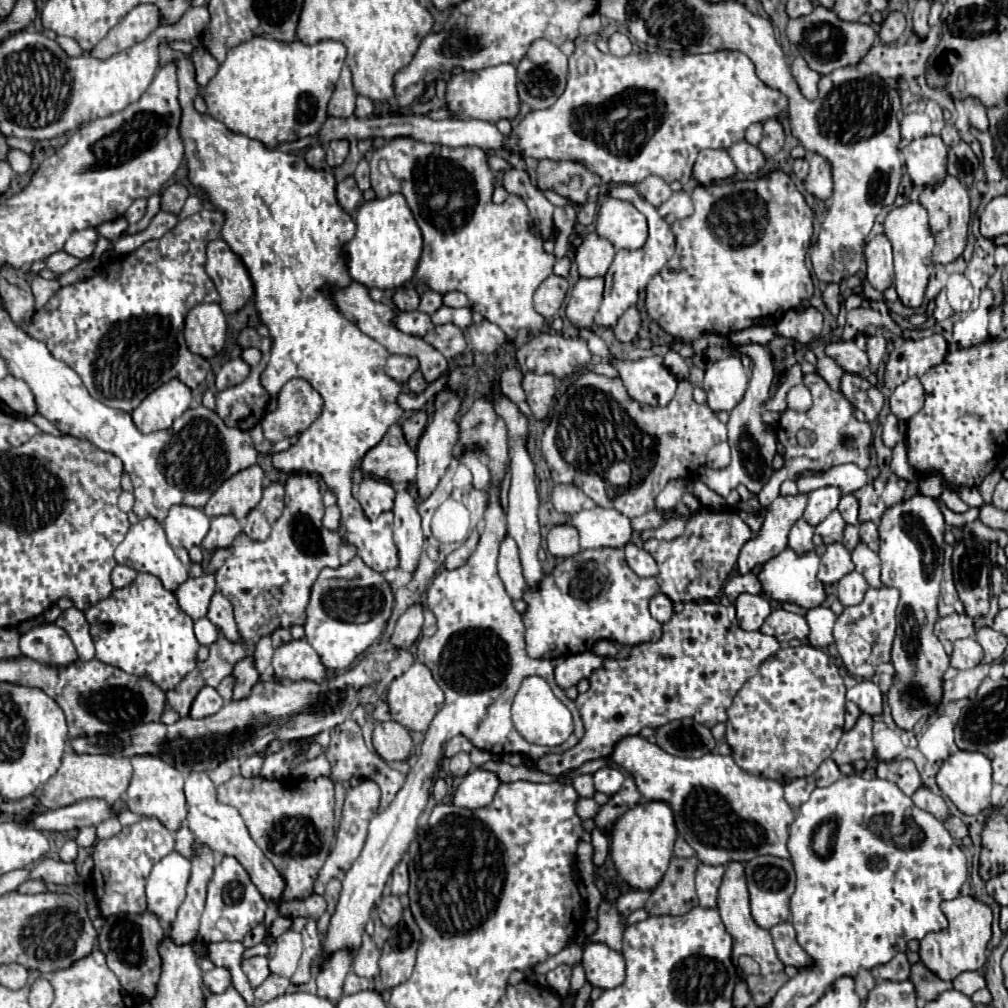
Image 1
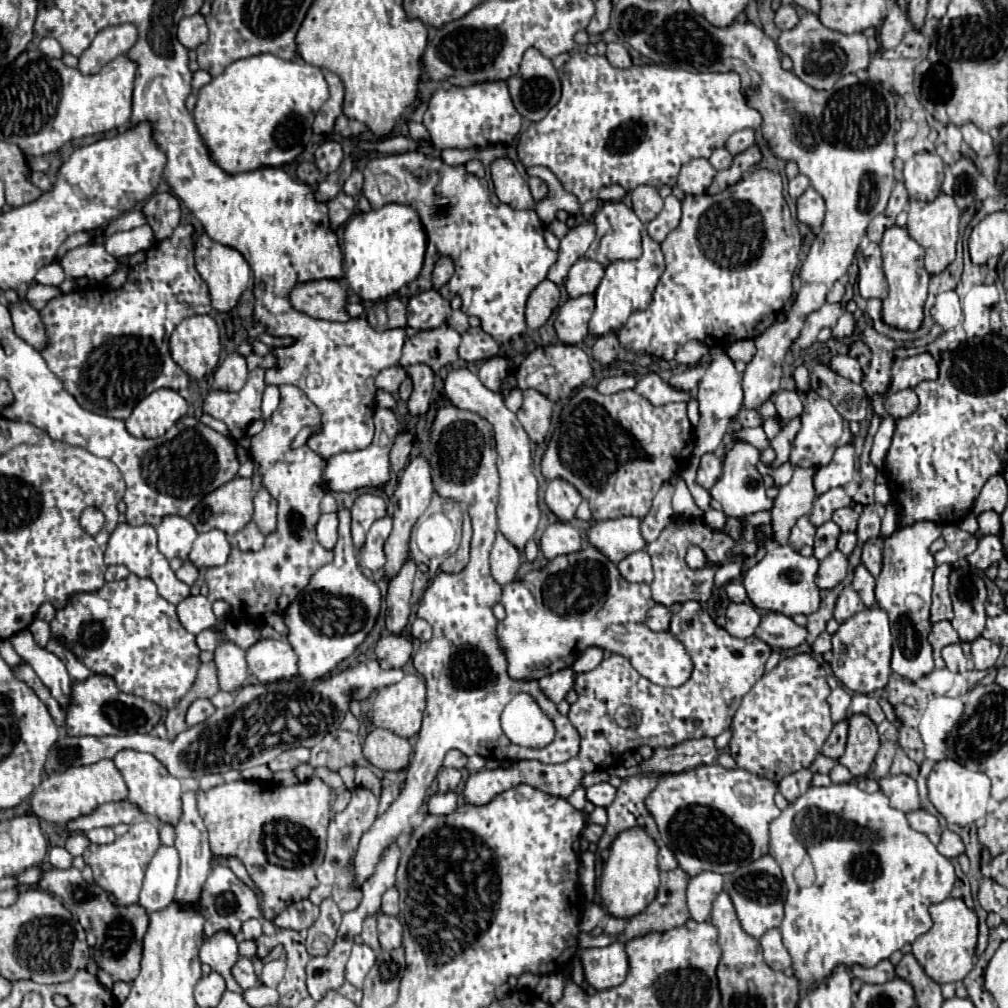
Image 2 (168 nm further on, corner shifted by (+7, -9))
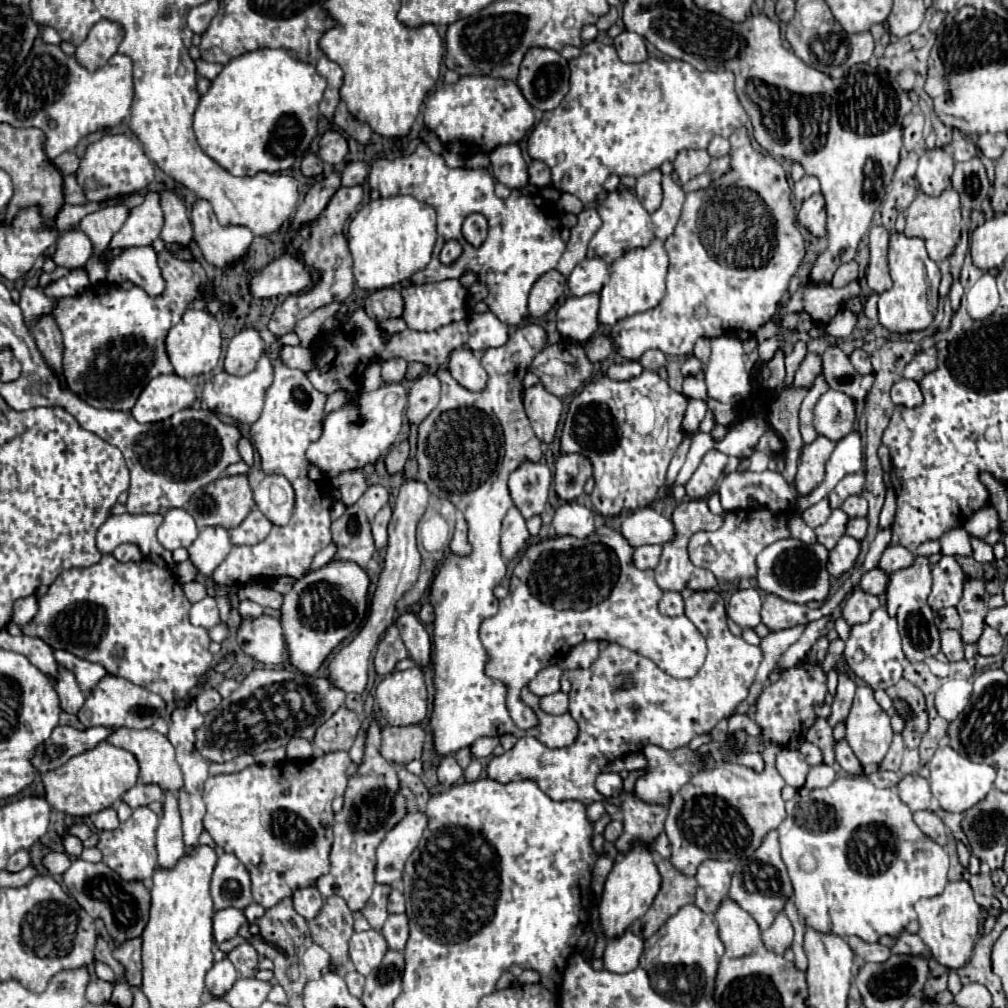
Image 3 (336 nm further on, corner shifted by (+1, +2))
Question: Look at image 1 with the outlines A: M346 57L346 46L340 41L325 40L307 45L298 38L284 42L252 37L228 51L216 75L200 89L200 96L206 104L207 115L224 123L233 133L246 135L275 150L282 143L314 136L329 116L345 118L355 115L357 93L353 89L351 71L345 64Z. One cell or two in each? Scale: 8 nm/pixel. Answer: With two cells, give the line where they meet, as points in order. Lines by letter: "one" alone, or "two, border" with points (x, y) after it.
A: two, border (345, 64), (341, 68), (327, 102), (326, 111), (328, 116)

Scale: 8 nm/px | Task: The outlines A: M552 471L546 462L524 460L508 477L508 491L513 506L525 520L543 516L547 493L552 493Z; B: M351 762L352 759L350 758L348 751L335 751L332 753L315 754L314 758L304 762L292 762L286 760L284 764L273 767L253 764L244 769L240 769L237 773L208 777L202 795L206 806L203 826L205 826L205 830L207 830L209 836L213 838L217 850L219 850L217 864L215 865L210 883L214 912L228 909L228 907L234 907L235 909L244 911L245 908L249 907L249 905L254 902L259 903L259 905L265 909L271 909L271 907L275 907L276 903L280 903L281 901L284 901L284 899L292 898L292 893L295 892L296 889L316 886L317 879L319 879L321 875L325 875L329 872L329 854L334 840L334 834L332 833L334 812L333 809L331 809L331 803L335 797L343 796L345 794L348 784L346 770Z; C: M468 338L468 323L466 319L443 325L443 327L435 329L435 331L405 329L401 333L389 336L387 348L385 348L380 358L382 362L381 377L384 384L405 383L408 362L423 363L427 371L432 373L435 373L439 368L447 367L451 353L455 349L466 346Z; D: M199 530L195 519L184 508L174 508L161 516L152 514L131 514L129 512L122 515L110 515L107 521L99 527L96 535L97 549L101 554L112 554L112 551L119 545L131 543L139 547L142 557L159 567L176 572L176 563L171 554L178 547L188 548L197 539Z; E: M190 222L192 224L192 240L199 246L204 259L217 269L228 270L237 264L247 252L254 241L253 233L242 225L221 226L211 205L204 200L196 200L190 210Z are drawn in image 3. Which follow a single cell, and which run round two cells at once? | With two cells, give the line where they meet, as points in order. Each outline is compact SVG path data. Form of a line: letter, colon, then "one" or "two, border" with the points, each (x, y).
A: one
B: two, border (219, 851), (231, 852), (244, 866), (249, 876), (250, 889), (254, 901)
C: two, border (381, 361), (393, 357), (404, 358), (408, 361)
D: two, border (164, 516), (156, 531), (156, 538), (171, 552)
E: one

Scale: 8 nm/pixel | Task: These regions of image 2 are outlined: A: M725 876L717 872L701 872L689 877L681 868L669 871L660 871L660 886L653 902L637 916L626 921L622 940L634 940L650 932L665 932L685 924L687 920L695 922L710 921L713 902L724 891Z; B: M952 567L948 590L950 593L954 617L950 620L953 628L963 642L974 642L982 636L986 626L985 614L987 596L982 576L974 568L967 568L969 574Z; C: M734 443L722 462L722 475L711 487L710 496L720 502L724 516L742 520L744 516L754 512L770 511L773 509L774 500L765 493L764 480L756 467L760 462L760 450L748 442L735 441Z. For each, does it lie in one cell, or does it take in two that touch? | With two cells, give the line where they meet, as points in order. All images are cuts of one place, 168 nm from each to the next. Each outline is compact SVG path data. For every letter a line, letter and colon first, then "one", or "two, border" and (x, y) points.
A: two, border (690, 877), (685, 891), (686, 909), (689, 912), (690, 918)
B: one
C: one

